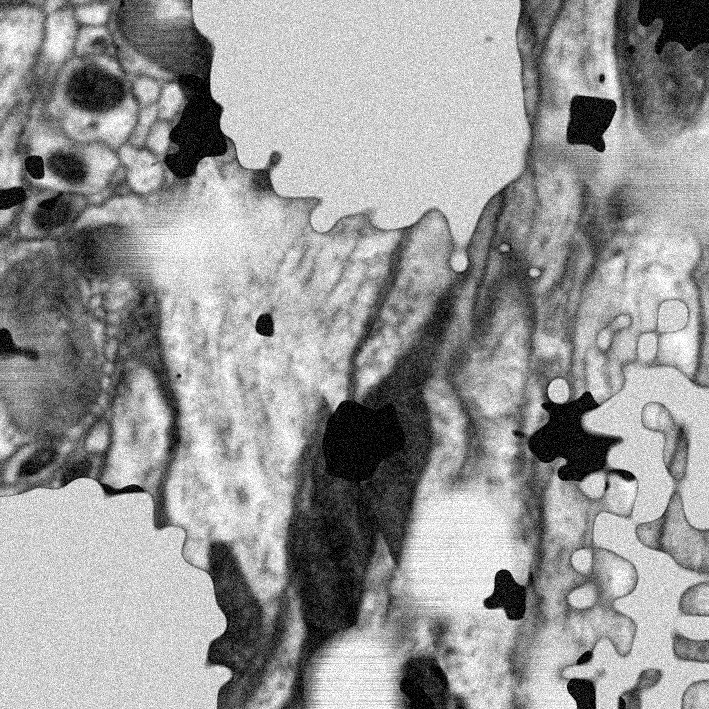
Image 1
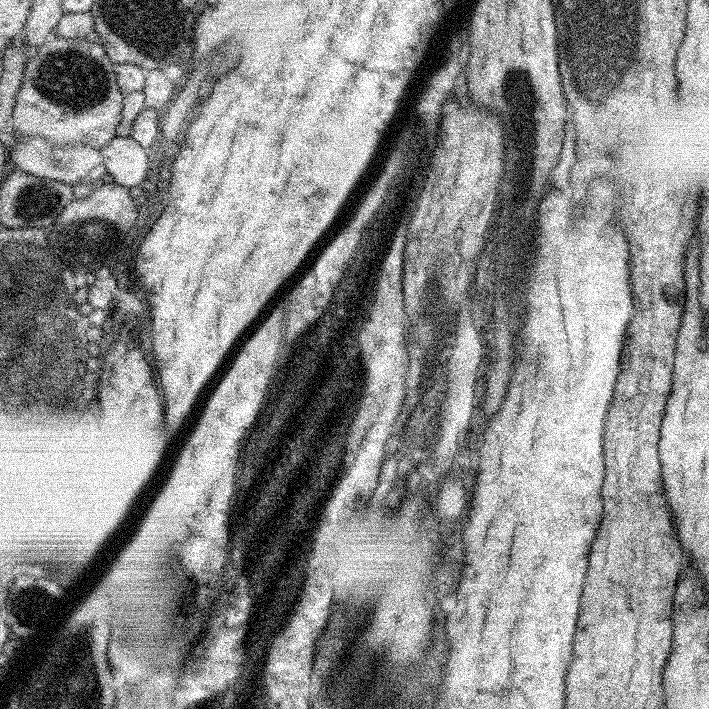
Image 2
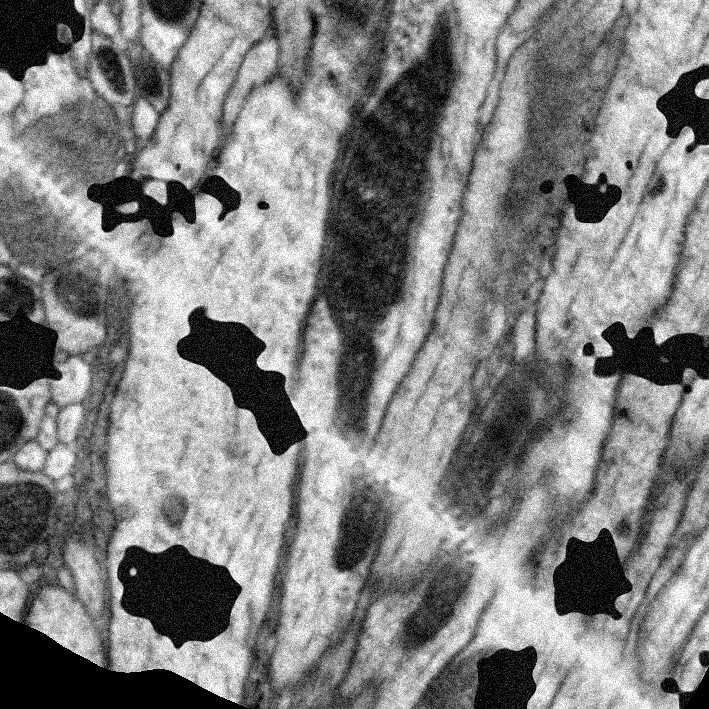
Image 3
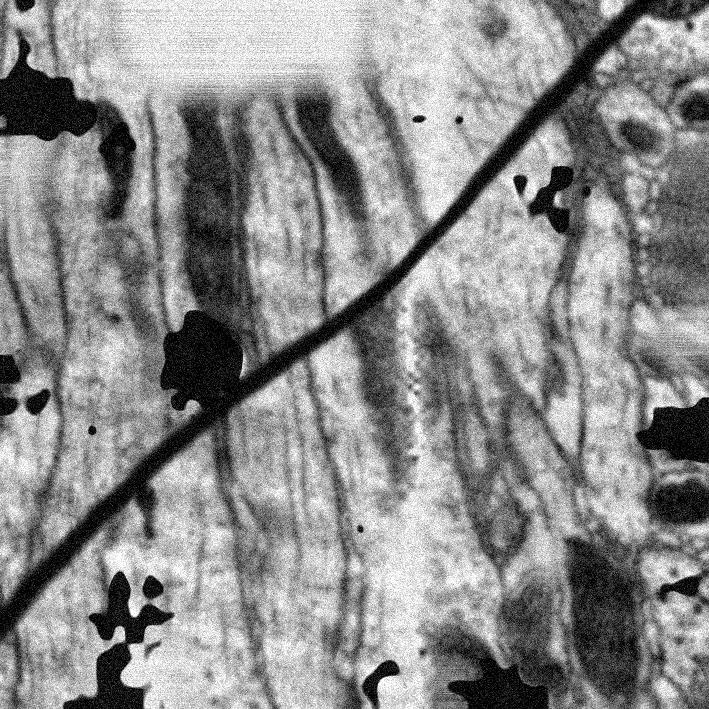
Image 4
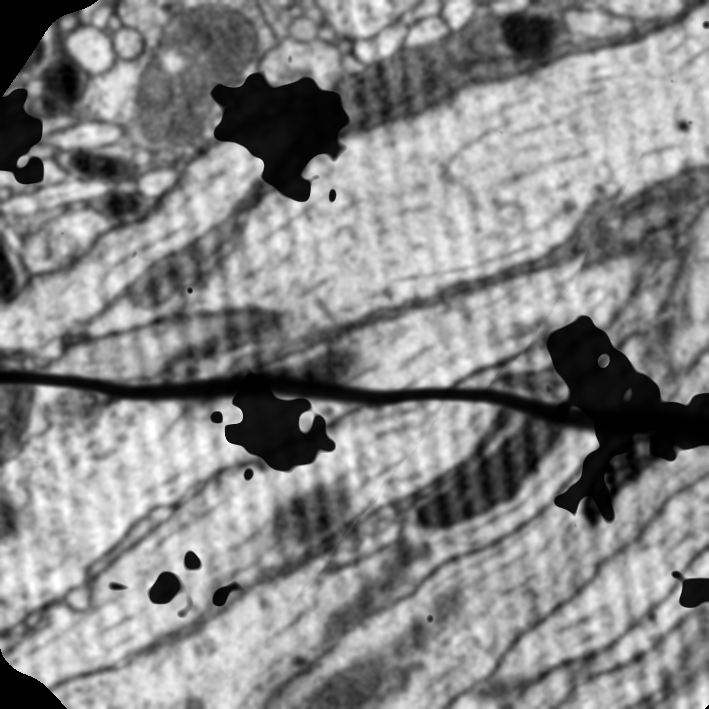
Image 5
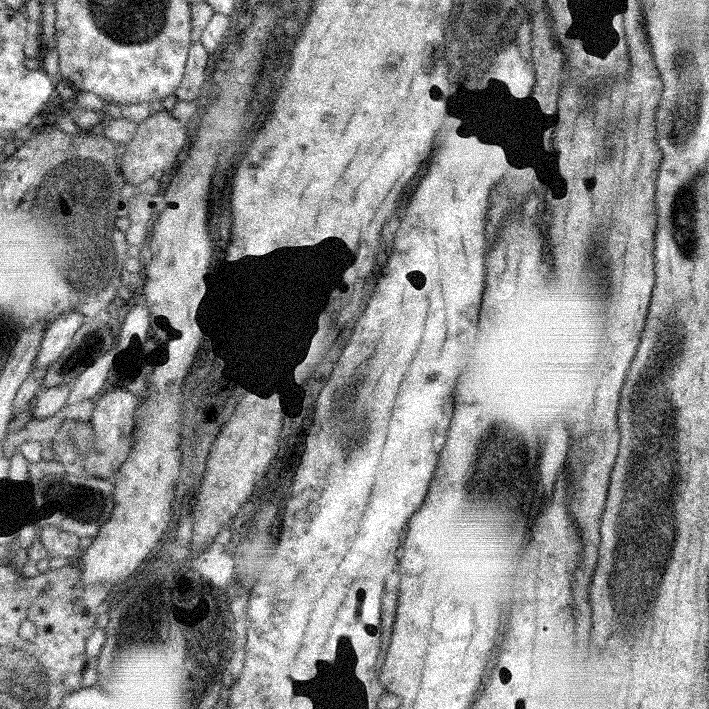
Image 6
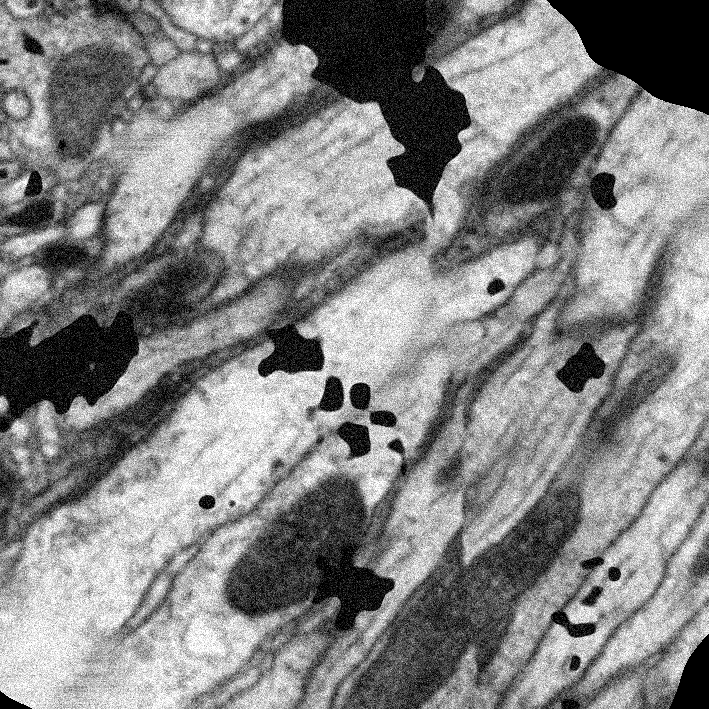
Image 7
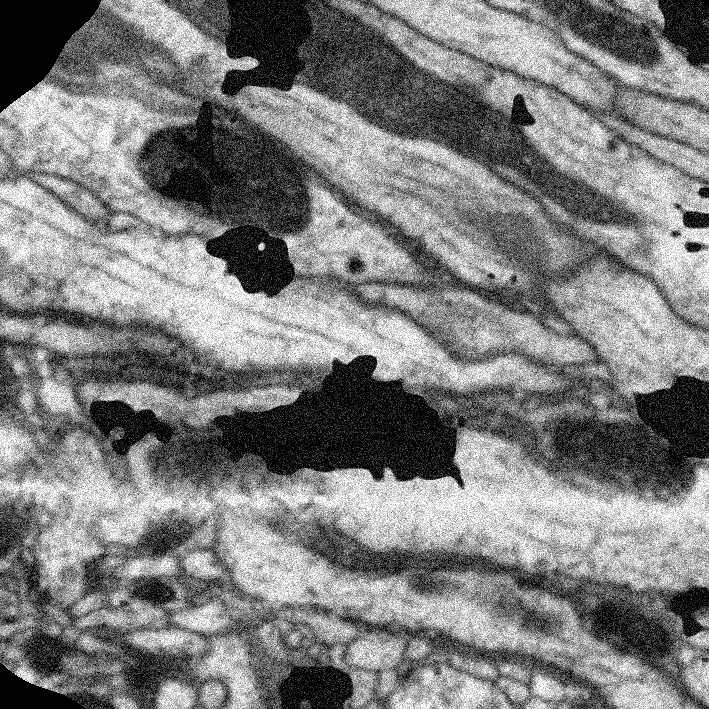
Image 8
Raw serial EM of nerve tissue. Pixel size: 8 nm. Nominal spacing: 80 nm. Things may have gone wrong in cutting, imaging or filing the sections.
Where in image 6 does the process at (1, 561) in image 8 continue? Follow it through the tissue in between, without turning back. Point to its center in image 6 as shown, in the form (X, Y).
(79, 504)

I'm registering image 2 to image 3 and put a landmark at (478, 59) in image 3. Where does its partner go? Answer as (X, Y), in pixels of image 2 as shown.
(307, 624)

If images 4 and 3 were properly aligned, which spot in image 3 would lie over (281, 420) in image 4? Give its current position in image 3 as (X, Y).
(501, 201)

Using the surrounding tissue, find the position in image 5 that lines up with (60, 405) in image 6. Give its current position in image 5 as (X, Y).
(55, 186)

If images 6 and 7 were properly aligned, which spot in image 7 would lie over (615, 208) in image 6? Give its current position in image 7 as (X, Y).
(556, 408)

